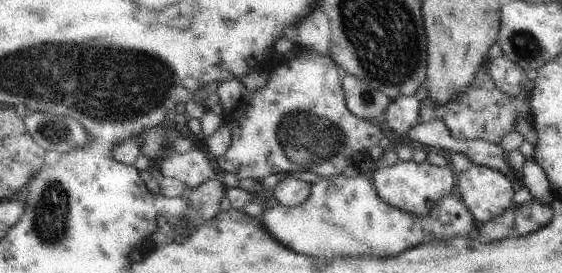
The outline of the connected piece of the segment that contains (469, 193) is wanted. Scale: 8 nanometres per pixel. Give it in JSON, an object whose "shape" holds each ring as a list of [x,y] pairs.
{"shape":[[[473,165],[467,171],[457,174],[456,185],[459,190],[458,193],[461,195],[461,201],[481,224],[499,217],[519,197],[513,189],[513,180],[500,171],[483,166]]]}

